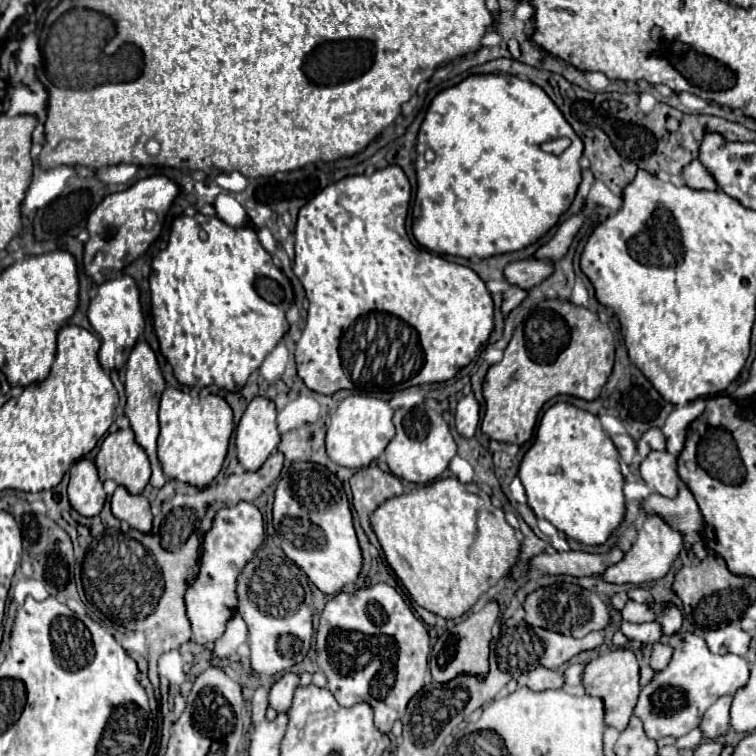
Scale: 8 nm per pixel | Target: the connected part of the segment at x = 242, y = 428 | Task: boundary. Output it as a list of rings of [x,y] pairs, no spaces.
[[[257,396],[249,402],[235,436],[237,456],[245,470],[259,470],[277,448],[281,436],[275,418],[277,410],[273,400]]]

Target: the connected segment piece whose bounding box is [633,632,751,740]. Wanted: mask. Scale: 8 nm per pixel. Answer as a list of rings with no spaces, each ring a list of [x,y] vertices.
[[[677,632],[667,642],[673,650],[673,656],[667,668],[655,672],[649,684],[641,688],[637,706],[633,714],[641,718],[645,732],[653,740],[665,736],[685,736],[699,726],[705,710],[723,694],[735,694],[749,680],[749,662],[735,654],[713,654],[705,640],[693,632]]]

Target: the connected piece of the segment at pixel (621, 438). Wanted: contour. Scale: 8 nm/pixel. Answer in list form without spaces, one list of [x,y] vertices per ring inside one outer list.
[[[615,434],[615,436],[611,436],[611,440],[613,440],[613,444],[617,446],[623,462],[625,462],[625,464],[631,464],[631,460],[635,458],[635,452],[637,452],[633,438],[631,438],[629,434]]]

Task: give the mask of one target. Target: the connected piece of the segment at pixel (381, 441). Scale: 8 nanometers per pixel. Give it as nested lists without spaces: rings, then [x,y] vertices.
[[[362,392],[347,396],[337,406],[327,426],[325,448],[327,448],[329,458],[345,468],[359,470],[363,466],[369,466],[383,454],[385,446],[395,436],[395,426],[391,418],[393,418],[393,408],[385,400]]]

